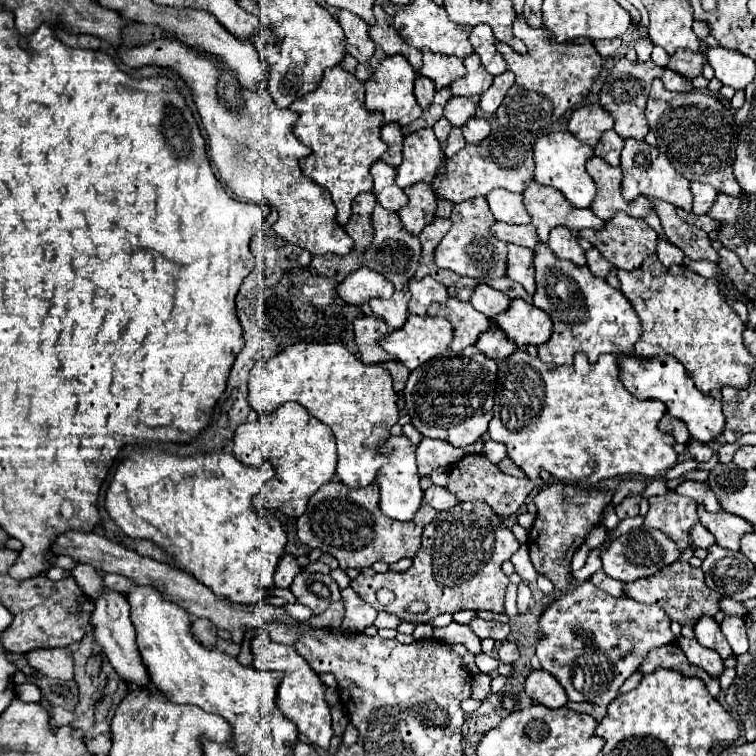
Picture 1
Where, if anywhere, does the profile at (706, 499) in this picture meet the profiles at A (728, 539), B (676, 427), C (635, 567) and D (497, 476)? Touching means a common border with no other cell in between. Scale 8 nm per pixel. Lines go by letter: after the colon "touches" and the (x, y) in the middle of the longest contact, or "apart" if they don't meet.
A: touches (707, 509)
B: apart
C: apart
D: apart

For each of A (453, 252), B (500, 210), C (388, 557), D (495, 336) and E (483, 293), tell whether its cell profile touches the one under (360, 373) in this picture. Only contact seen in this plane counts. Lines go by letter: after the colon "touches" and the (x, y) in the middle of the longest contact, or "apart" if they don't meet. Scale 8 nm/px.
A: apart
B: apart
C: touches (350, 486)
D: apart
E: apart

